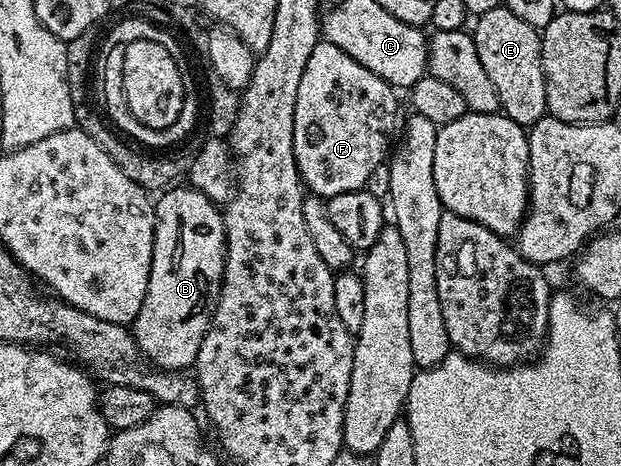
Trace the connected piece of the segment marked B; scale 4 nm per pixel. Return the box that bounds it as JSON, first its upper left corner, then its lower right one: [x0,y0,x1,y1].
[132,184,226,371]

